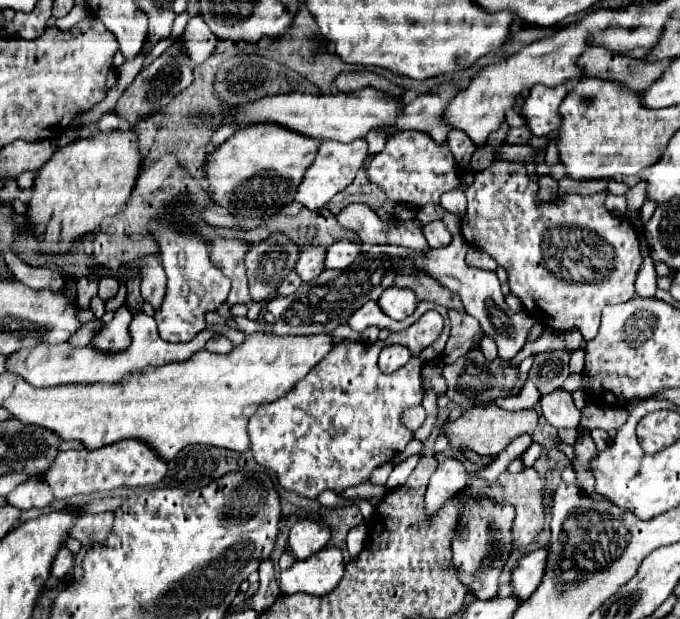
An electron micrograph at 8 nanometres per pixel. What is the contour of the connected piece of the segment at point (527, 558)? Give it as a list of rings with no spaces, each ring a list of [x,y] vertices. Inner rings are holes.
[[[535,549],[523,555],[513,569],[513,595],[521,597],[521,601],[525,601],[533,593],[533,589],[537,589],[541,577],[545,575],[545,557],[549,557],[547,549]]]

